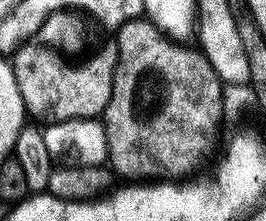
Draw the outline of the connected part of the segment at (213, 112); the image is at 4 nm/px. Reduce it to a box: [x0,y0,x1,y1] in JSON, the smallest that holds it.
[102,18,226,182]

